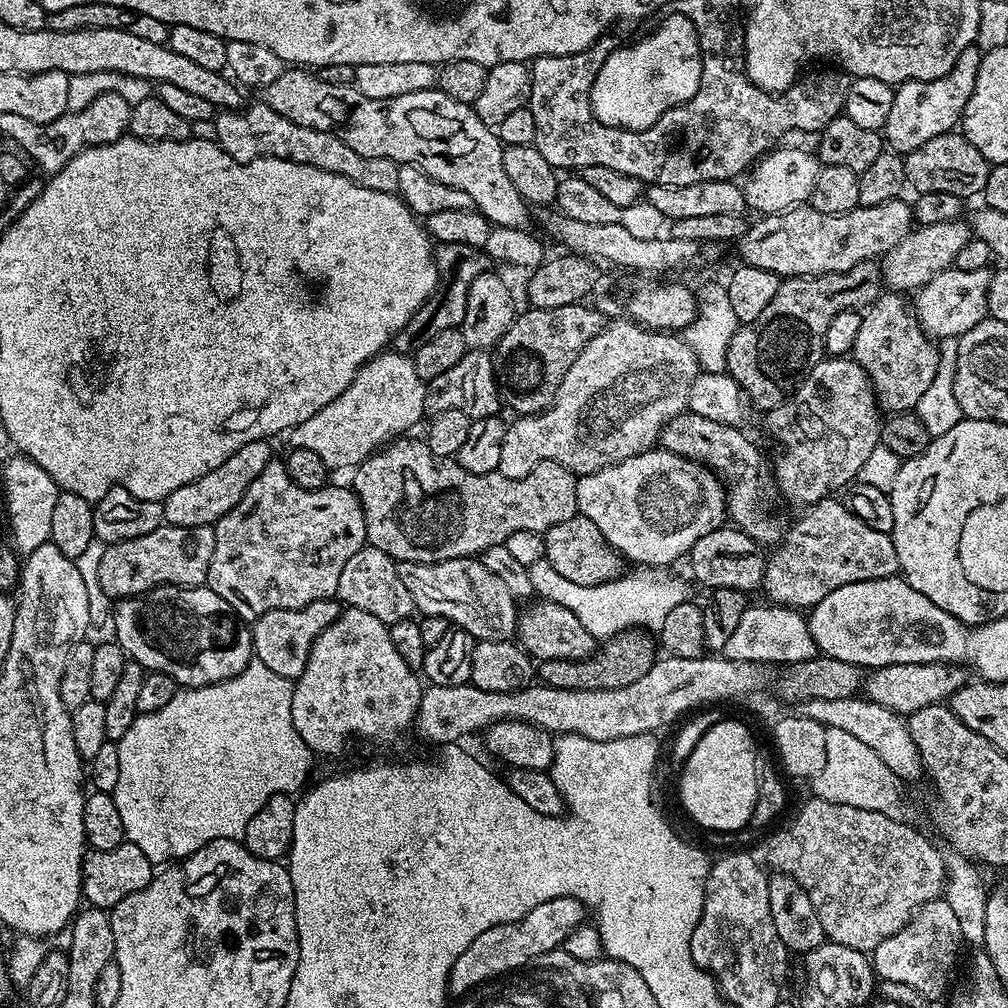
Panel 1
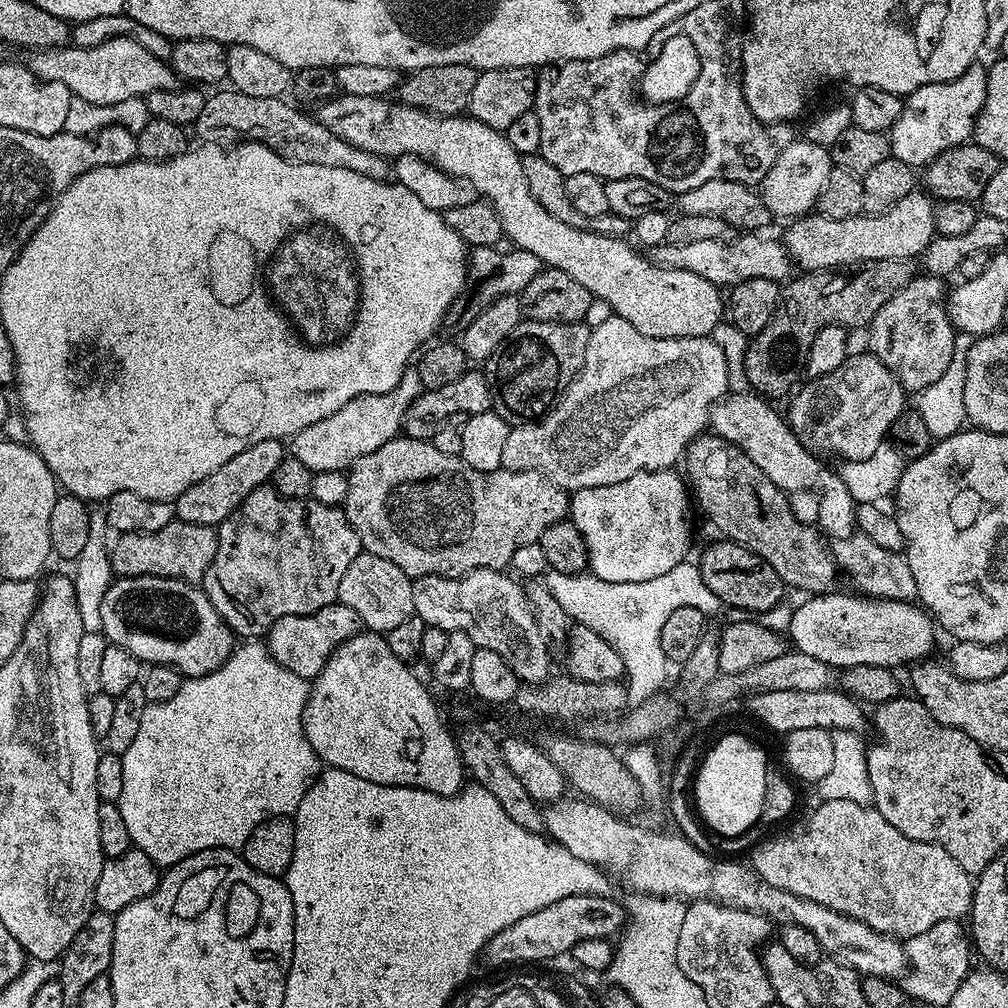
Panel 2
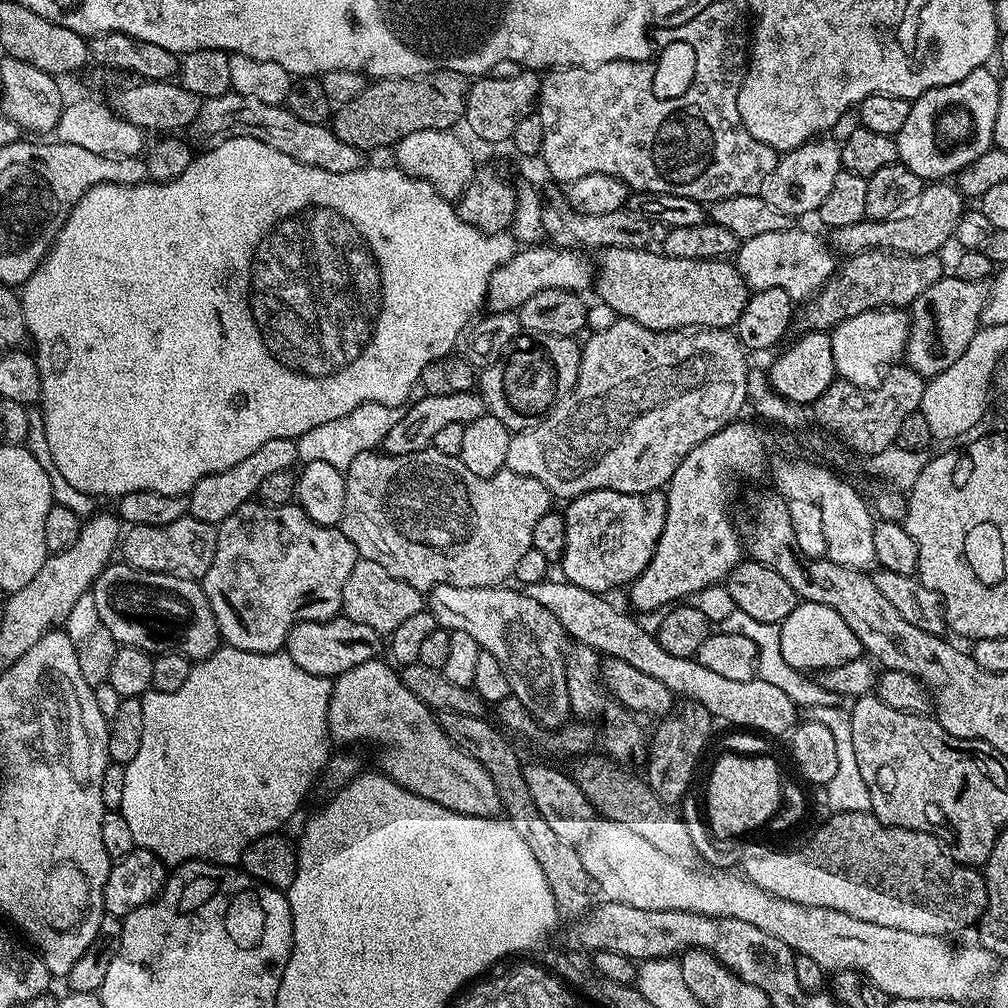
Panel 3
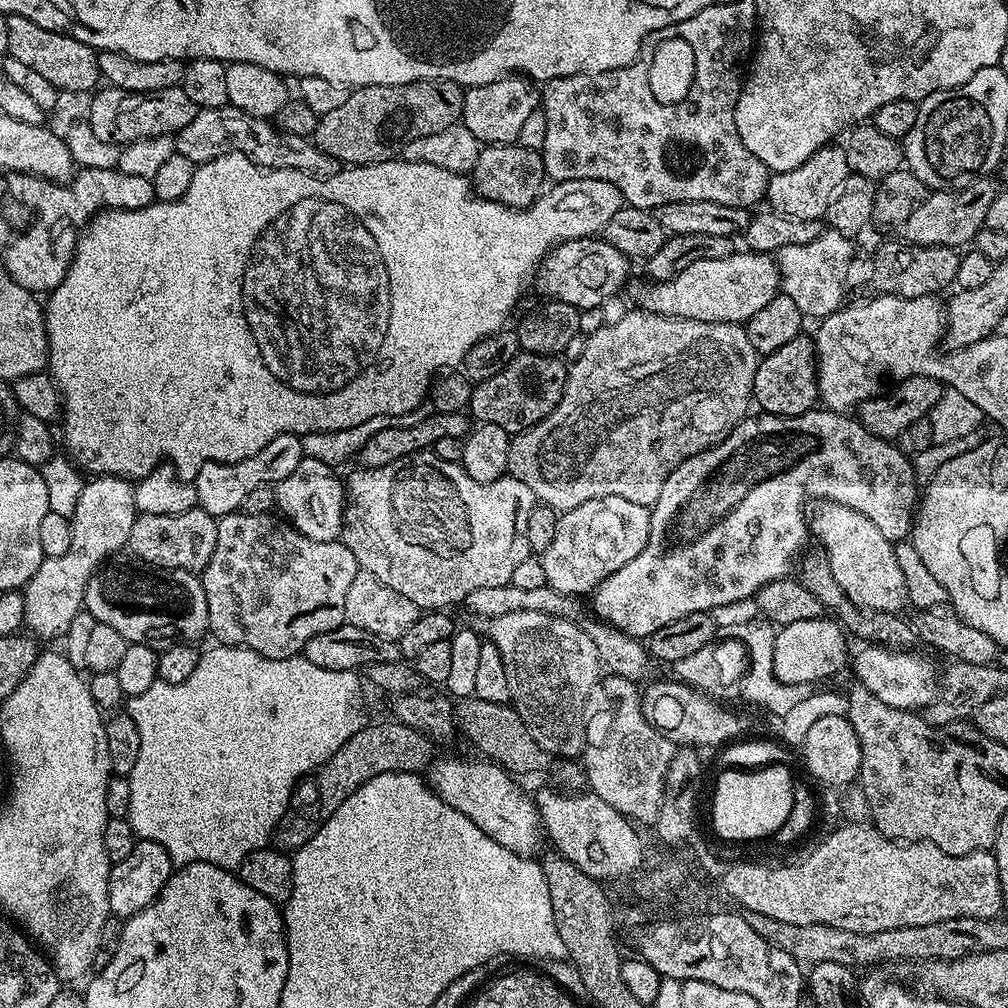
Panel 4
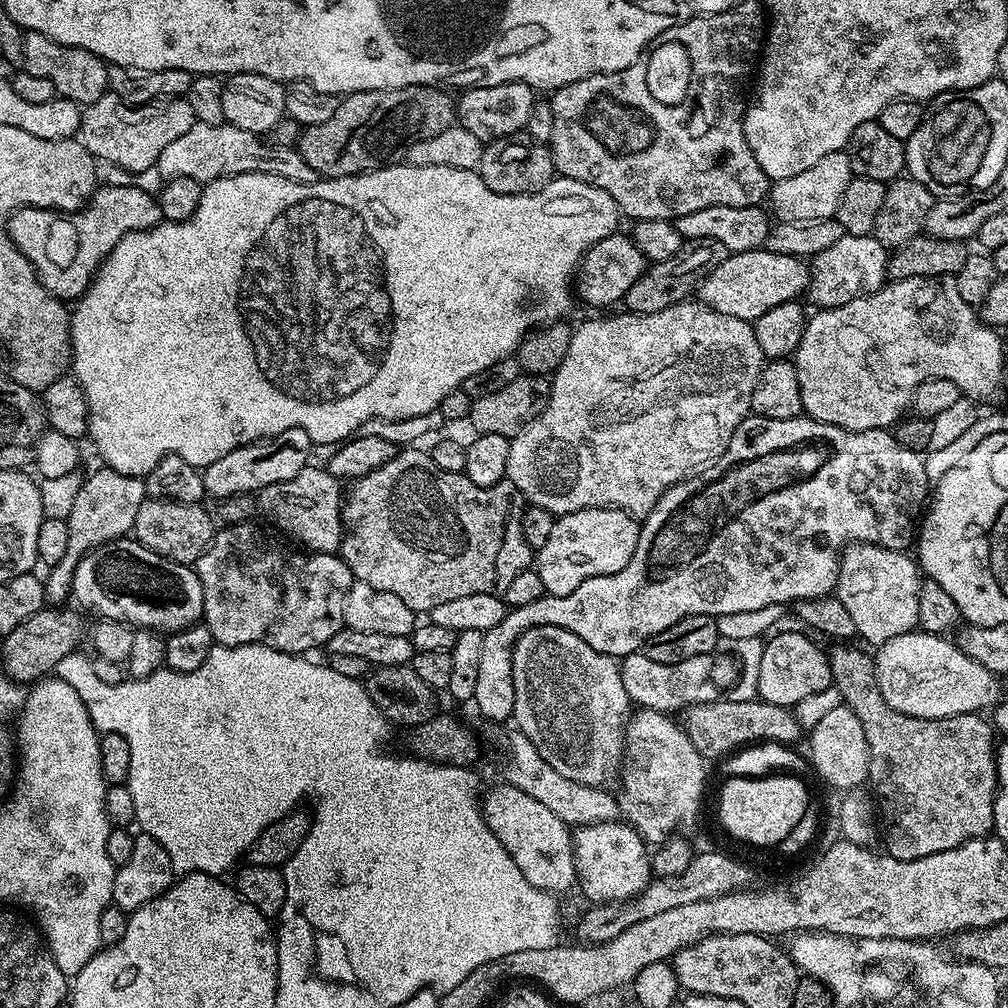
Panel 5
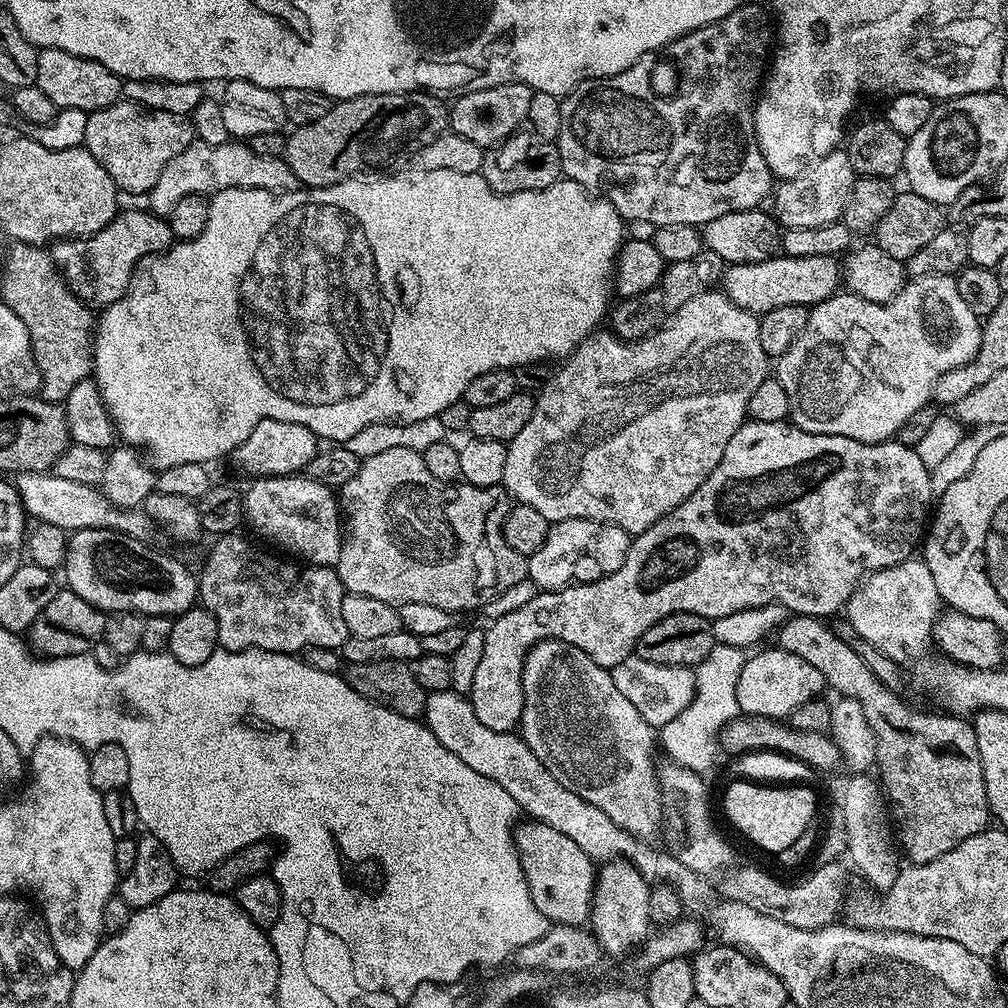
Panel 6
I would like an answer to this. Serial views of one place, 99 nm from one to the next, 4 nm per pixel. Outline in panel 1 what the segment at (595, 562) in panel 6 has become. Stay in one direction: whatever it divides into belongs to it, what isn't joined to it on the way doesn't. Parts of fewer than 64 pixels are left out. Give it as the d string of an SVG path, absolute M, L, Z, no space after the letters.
M659 446L634 458L606 466L579 477L576 482L576 507L579 515L590 518L602 532L602 538L625 561L636 566L672 566L679 556L687 557L702 534L721 527L726 520L726 488L719 475L703 464L687 460Z

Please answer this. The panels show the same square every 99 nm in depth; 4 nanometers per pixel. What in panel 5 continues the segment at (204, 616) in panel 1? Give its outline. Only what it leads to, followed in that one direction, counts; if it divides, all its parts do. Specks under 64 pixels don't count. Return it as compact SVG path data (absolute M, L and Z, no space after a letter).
M135 538L111 540L91 548L74 570L72 596L82 607L100 612L96 614L103 619L161 634L180 632L204 615L202 582L195 567L162 558Z

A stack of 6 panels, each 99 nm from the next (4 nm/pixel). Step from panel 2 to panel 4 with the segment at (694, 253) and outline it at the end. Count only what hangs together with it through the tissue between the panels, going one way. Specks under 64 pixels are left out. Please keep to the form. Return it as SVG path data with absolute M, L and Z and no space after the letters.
M831 230L821 231L814 242L786 246L775 253L780 268L780 286L783 295L794 298L798 310L805 318L823 318L837 312L845 303L844 291L848 288L848 271L852 268L852 255L856 248L853 237Z

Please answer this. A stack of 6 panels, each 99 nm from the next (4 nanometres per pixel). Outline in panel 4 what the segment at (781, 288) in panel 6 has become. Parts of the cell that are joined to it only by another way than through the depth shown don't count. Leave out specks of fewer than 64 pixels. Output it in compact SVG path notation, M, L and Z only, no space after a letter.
M738 250L734 254L730 254L726 258L706 258L702 262L690 262L690 266L686 266L686 270L682 270L674 278L669 280L656 280L649 282L647 279L641 278L640 281L629 283L626 292L632 295L632 300L637 309L653 312L659 316L673 316L674 318L682 318L683 320L693 320L694 322L726 322L727 324L747 325L750 318L754 318L754 314L758 314L758 310L762 310L762 306L766 306L766 302L770 302L770 298L774 298L781 291L780 286L780 268L776 265L775 259L771 255L763 252L750 252L747 250Z

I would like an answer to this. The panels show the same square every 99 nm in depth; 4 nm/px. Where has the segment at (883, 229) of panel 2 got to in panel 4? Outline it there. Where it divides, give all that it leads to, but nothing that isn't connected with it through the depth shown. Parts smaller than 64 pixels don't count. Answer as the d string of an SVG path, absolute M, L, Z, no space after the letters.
M981 178L959 190L936 190L922 201L918 210L906 218L898 232L910 244L918 246L946 246L957 250L971 245L976 239L978 230L986 222L986 210L990 210L990 202L994 202L998 184L995 179Z

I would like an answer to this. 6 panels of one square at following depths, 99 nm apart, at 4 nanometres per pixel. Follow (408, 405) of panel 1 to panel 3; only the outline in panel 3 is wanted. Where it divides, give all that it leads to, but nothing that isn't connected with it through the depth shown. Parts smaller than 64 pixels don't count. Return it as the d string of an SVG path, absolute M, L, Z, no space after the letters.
M363 403L350 414L336 418L333 422L323 423L322 426L314 427L297 437L297 459L304 464L310 461L327 462L330 466L346 470L358 454L373 451L383 445L386 434L397 424L400 414L400 408L387 407L382 403Z

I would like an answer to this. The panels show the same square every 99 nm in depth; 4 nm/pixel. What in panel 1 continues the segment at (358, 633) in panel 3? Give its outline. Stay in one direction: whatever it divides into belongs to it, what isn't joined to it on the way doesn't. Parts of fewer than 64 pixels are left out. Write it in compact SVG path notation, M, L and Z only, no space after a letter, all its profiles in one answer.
M333 598L310 602L304 608L270 610L266 614L256 617L250 624L252 630L252 650L255 659L260 660L262 666L267 666L269 670L274 670L274 674L282 674L282 678L295 682L302 674L302 670L306 670L306 660L310 658L310 650L314 646L318 634L322 634L322 630L326 630L326 626L333 624L340 617L341 611L342 605L339 599Z

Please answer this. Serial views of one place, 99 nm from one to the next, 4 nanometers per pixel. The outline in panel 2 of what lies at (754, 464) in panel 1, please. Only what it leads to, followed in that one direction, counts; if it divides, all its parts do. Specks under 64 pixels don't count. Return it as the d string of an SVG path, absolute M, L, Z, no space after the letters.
M701 434L688 443L682 464L683 467L688 467L686 476L690 481L695 503L696 500L700 503L701 510L708 515L709 522L720 531L719 535L723 539L746 546L746 550L770 562L770 566L774 566L774 570L789 589L801 588L808 592L804 594L827 594L837 587L838 565L826 545L825 537L815 527L804 528L803 522L792 513L792 504L788 501L791 499L781 488L776 488L774 482L770 482L770 478L766 478L766 474L762 474L762 470L758 470L758 466L754 466L754 462L750 462L750 458L742 454L742 450L738 450L738 446L715 434Z

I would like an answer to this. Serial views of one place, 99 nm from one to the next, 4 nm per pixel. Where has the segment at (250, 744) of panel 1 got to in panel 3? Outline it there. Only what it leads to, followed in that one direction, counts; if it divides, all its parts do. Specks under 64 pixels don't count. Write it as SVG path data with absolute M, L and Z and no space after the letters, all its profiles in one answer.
M221 646L217 648L216 653L206 657L205 660L193 663L190 670L190 678L186 678L186 683L182 686L182 690L174 690L173 692L157 692L149 690L142 697L142 718L144 725L142 726L142 746L138 746L138 754L134 754L134 762L130 762L124 769L126 774L126 786L122 789L122 802L118 811L122 814L122 818L126 818L126 823L130 826L130 831L134 833L134 842L137 848L145 848L150 850L150 854L157 856L165 866L175 866L185 864L187 860L211 860L213 864L235 865L237 861L243 857L244 848L250 846L250 842L254 842L258 838L275 833L279 824L284 824L296 812L296 807L304 800L304 795L312 788L312 779L321 775L322 769L328 763L330 755L330 737L328 735L328 703L330 702L330 694L332 693L332 680L327 676L315 676L314 674L306 674L306 670L302 670L302 666L290 659L287 651L272 652L270 654L258 654L257 652L247 652L246 650L238 650Z

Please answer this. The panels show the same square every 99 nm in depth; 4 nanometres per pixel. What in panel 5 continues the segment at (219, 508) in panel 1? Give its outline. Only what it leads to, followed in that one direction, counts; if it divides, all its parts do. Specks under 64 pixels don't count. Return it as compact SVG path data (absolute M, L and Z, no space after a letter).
M291 428L277 436L270 436L263 440L257 440L255 444L243 444L241 448L230 450L230 454L222 454L218 462L210 462L202 470L204 473L204 491L209 497L213 496L213 501L219 502L237 496L243 492L249 494L259 493L261 488L270 486L274 482L286 482L286 478L294 478L302 469L309 467L314 445L310 434L301 428Z

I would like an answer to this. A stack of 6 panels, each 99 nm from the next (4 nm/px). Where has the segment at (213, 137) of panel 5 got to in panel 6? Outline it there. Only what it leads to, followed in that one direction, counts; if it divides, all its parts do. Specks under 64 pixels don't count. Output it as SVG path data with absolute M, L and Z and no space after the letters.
M196 140L186 150L182 150L176 158L170 158L166 170L158 174L158 182L146 194L147 207L156 216L167 218L170 210L184 196L198 194L213 197L217 192L231 188L257 188L267 192L298 192L302 185L300 179L290 170L283 158L262 158L262 154L254 154L244 142L229 142L210 146L206 142Z

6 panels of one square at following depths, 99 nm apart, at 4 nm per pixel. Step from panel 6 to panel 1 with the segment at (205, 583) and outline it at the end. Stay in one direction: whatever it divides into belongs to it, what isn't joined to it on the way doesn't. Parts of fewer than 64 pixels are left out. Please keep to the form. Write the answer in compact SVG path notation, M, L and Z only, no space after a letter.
M274 458L266 466L266 470L262 470L262 474L258 474L258 478L254 478L254 482L250 482L250 486L246 490L246 494L242 494L238 506L234 506L234 510L227 512L215 524L214 554L210 558L210 570L208 571L206 584L207 587L214 590L214 594L218 594L218 598L226 598L226 602L230 602L233 613L241 621L251 622L256 617L266 614L270 610L304 608L310 602L330 600L336 596L338 577L342 575L342 566L346 566L346 562L350 562L350 558L354 558L354 554L358 554L358 550L365 547L368 535L366 534L366 518L364 517L364 511L360 505L360 500L356 497L356 493L348 486L344 486L344 488L332 487L325 486L318 490L306 490L292 481L290 474L284 468L284 460Z

